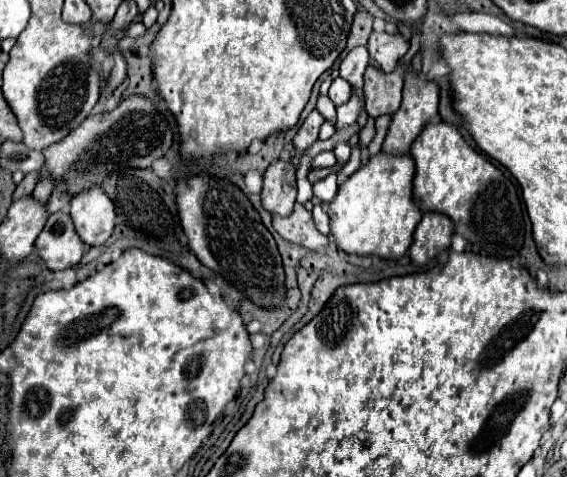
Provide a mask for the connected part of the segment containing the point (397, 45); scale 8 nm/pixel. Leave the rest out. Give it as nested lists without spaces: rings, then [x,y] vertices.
[[[371,33],[367,49],[369,57],[377,61],[385,73],[391,73],[397,67],[397,61],[407,53],[409,43],[401,35]]]

